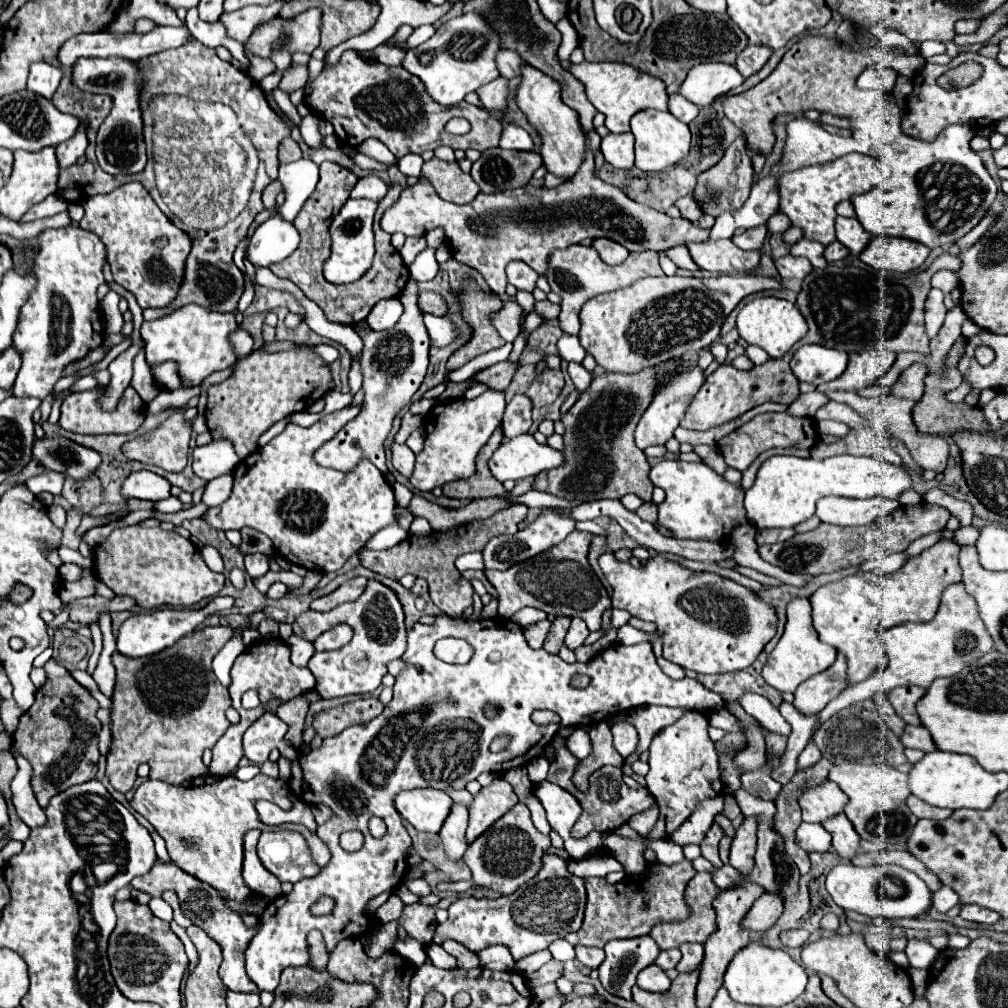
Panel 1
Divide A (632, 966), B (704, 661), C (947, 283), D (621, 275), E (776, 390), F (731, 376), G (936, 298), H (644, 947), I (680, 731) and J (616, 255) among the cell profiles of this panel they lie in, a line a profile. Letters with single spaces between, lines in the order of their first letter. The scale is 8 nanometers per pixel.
A H
B
C
D
E F
G
I
J

